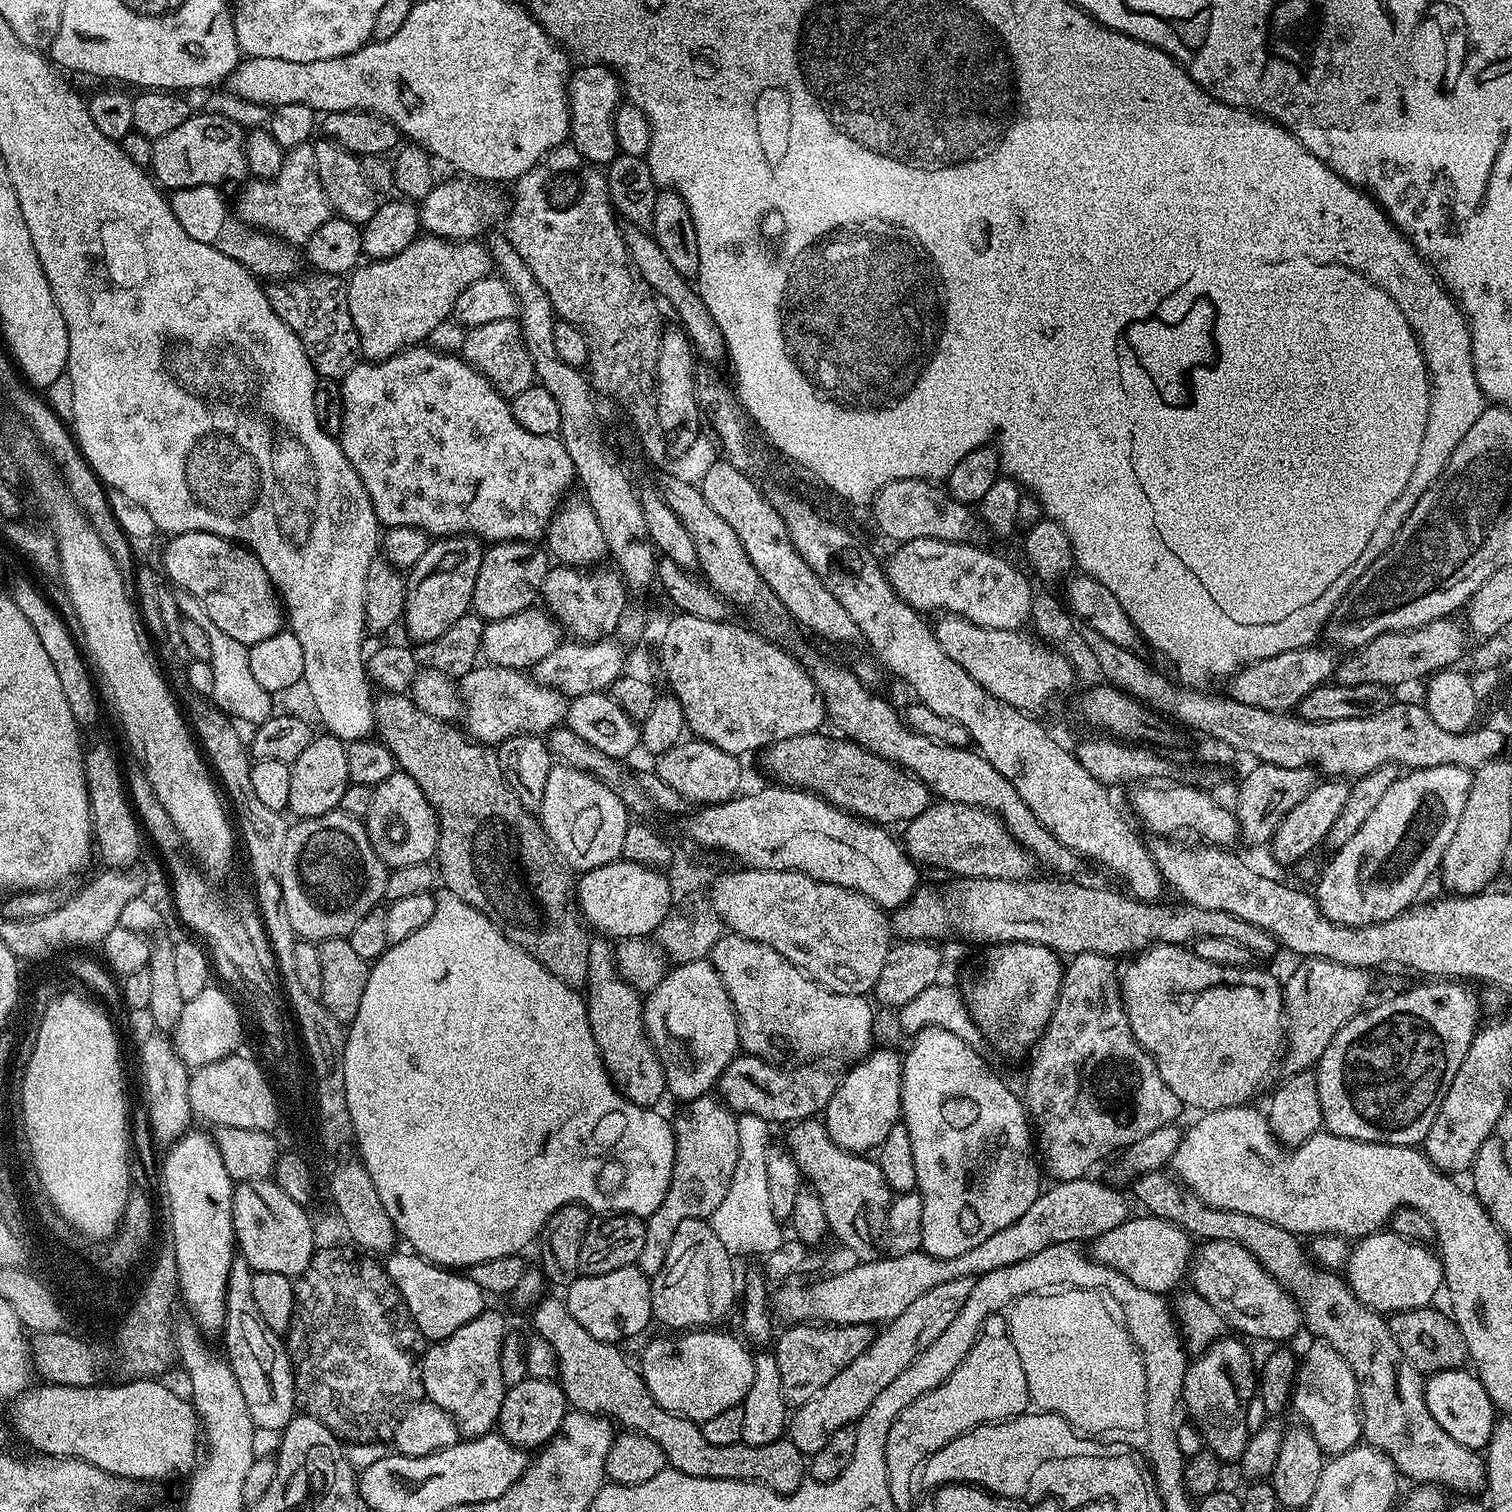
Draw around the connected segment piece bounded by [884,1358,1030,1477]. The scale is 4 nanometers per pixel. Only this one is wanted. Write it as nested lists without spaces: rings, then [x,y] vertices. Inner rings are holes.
[[[992,1360],[992,1364],[972,1364],[972,1388],[956,1388],[960,1376],[950,1374],[934,1390],[922,1394],[890,1426],[884,1453],[890,1457],[890,1472],[896,1476],[916,1476],[922,1472],[921,1461],[929,1454],[948,1444],[954,1438],[966,1436],[971,1428],[979,1424],[998,1424],[1019,1417],[1030,1408],[1026,1370],[1022,1370],[1019,1360]]]

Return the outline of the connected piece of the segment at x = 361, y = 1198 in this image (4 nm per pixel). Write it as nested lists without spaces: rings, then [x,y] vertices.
[[[359,1159],[342,1160],[337,1164],[330,1176],[330,1194],[341,1218],[344,1219],[344,1228],[353,1240],[349,1241],[357,1249],[368,1254],[388,1254],[397,1247],[398,1229],[394,1222],[390,1222],[386,1204],[378,1196],[378,1188],[374,1186],[373,1179]]]

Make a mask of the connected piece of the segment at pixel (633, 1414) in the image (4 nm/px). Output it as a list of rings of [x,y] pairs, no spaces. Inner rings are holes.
[[[541,1299],[540,1303],[531,1309],[532,1329],[535,1335],[546,1338],[550,1346],[554,1346],[554,1354],[558,1354],[558,1383],[567,1398],[569,1405],[577,1412],[589,1412],[595,1416],[607,1416],[621,1429],[629,1432],[637,1432],[650,1442],[656,1442],[662,1448],[662,1454],[666,1454],[668,1467],[678,1470],[687,1476],[694,1478],[714,1478],[715,1480],[752,1480],[756,1484],[765,1484],[770,1490],[787,1494],[798,1490],[806,1479],[806,1457],[803,1452],[794,1446],[794,1442],[787,1438],[781,1438],[770,1442],[766,1446],[750,1446],[746,1443],[738,1443],[734,1446],[714,1446],[706,1442],[702,1434],[700,1424],[694,1420],[687,1420],[685,1416],[674,1412],[662,1410],[654,1402],[644,1379],[639,1371],[619,1351],[617,1345],[610,1342],[596,1340],[594,1334],[589,1334],[584,1327],[575,1321],[570,1310],[564,1305],[563,1299]]]

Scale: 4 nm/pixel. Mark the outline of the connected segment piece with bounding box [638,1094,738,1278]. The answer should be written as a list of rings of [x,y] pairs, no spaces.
[[[712,1094],[681,1103],[679,1107],[680,1113],[676,1120],[671,1121],[676,1149],[670,1186],[666,1190],[666,1198],[662,1198],[662,1206],[644,1220],[646,1243],[642,1246],[638,1266],[649,1278],[662,1270],[662,1262],[666,1262],[666,1250],[670,1250],[678,1222],[711,1218],[722,1198],[726,1198],[730,1178],[734,1178],[734,1166],[738,1166],[737,1113]]]

